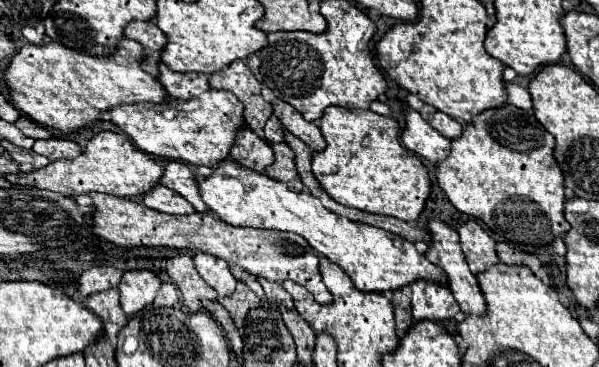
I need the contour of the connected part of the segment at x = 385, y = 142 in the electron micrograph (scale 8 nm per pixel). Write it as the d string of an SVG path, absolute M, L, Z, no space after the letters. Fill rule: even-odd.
M328 107L320 119L326 149L312 155L312 173L322 189L340 205L360 211L416 221L430 195L430 177L420 157L400 141L400 125L372 111Z

